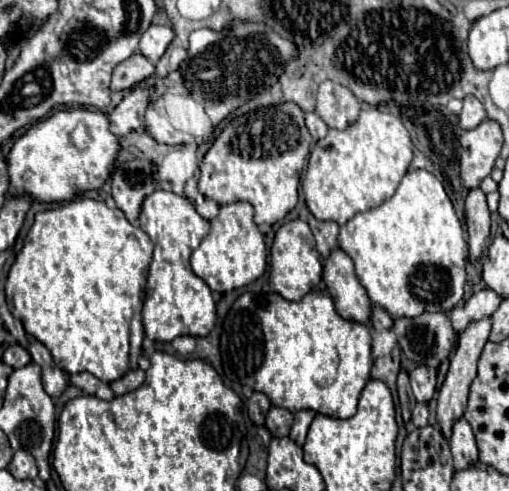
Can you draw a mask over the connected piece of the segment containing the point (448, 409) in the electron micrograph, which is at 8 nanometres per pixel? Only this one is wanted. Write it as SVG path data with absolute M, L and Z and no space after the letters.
M489 317L481 319L481 321L473 321L469 323L469 327L459 333L459 339L457 339L457 351L455 351L455 357L451 359L451 367L449 367L449 373L439 389L439 397L437 397L437 423L439 423L439 429L443 433L443 437L446 438L449 432L454 431L462 435L473 434L471 431L471 425L461 419L465 409L467 409L467 395L469 395L469 385L473 383L473 379L477 377L477 363L479 363L479 357L483 353L483 347L487 343L487 337L489 337L489 331L491 331L491 321Z

